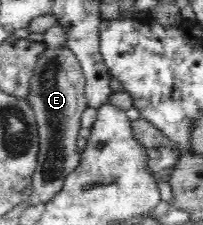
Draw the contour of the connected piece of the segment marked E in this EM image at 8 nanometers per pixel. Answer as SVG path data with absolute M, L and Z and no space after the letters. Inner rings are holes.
M66 46L47 47L46 51L38 57L36 67L32 71L32 79L30 79L30 91L28 91L27 103L32 107L36 116L38 126L39 151L37 157L37 165L31 177L34 198L38 202L50 201L56 193L62 189L67 175L70 175L78 164L81 157L76 150L76 140L78 139L78 131L80 131L80 117L84 110L88 107L85 93L85 75L76 57L76 54Z

